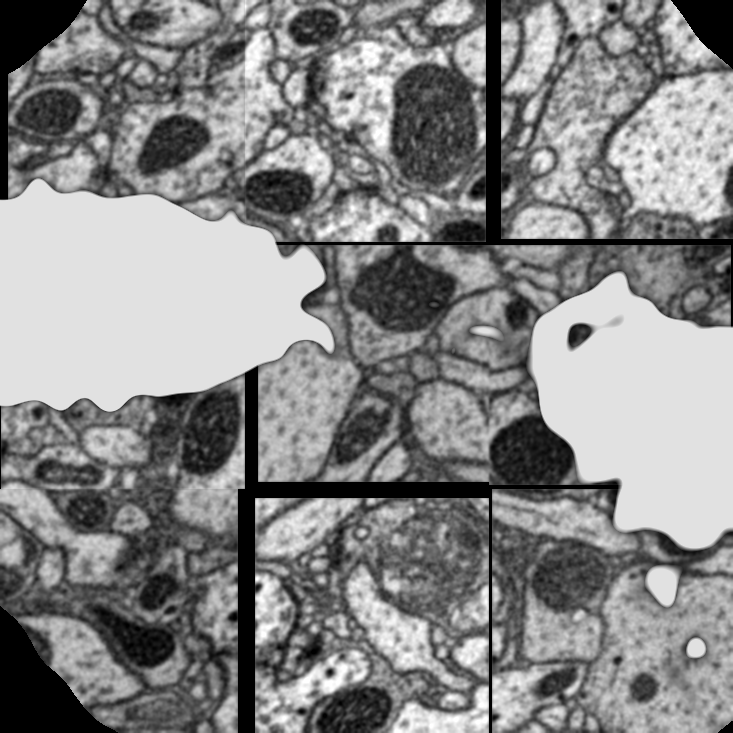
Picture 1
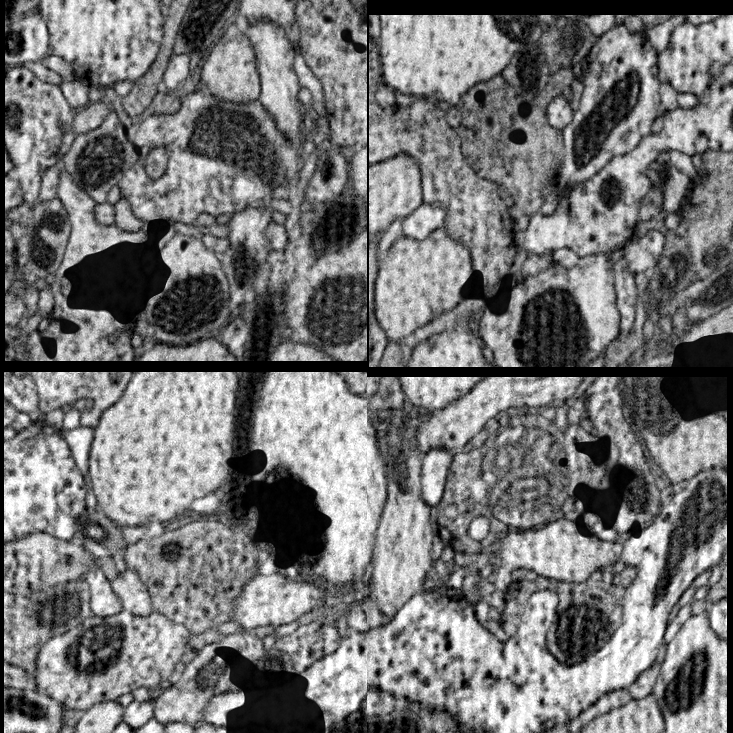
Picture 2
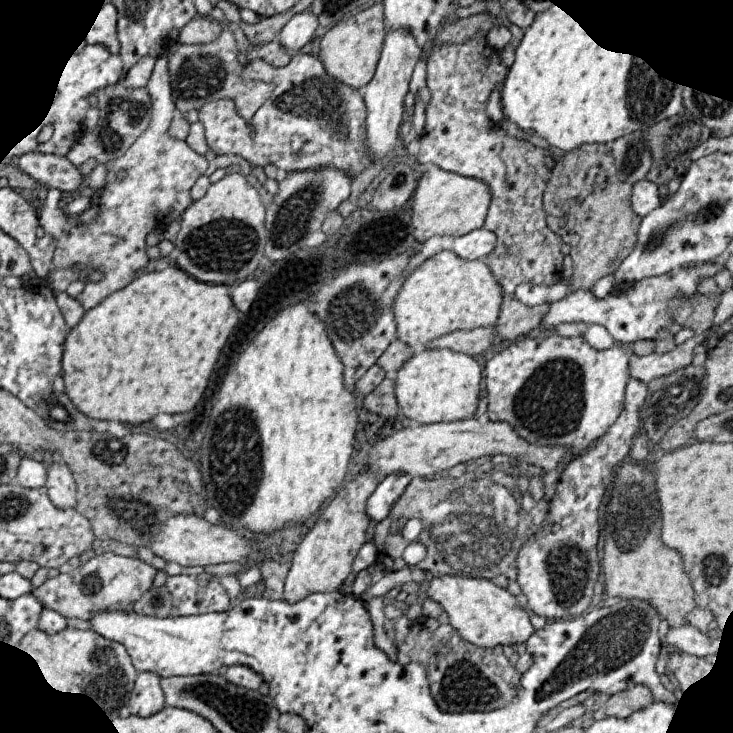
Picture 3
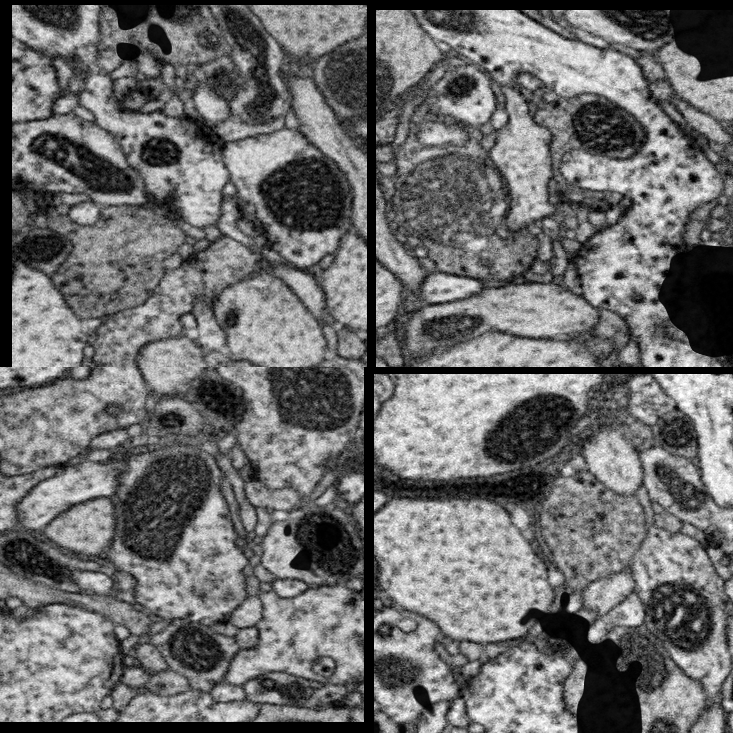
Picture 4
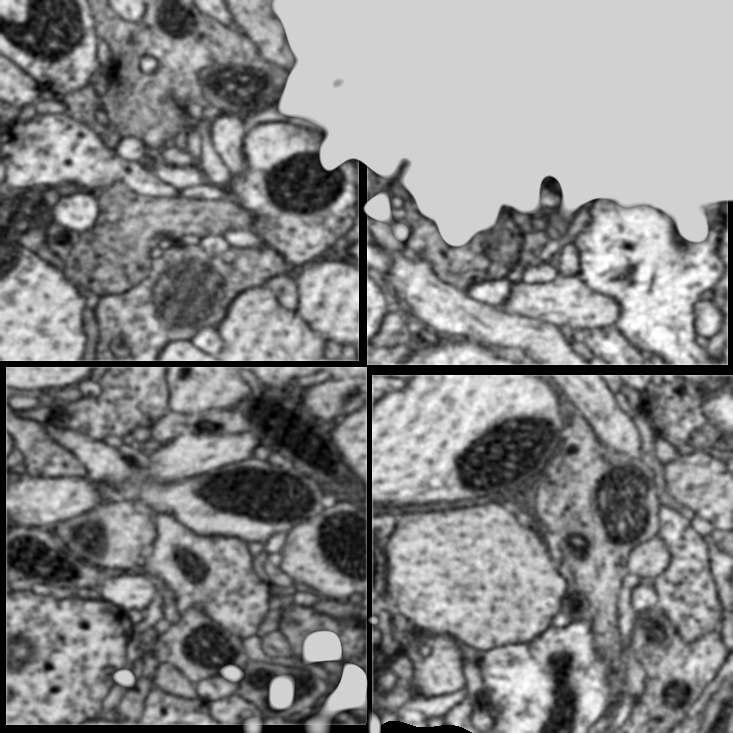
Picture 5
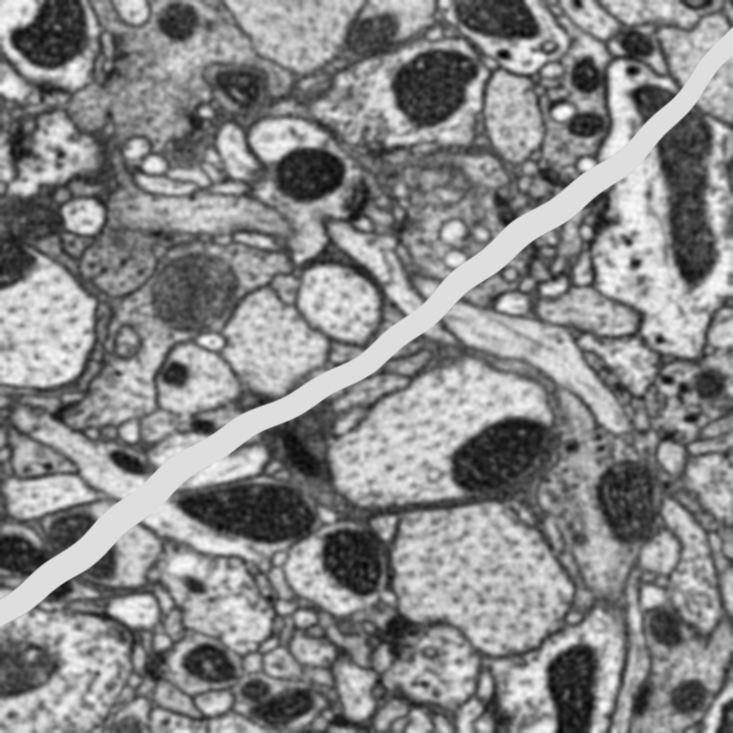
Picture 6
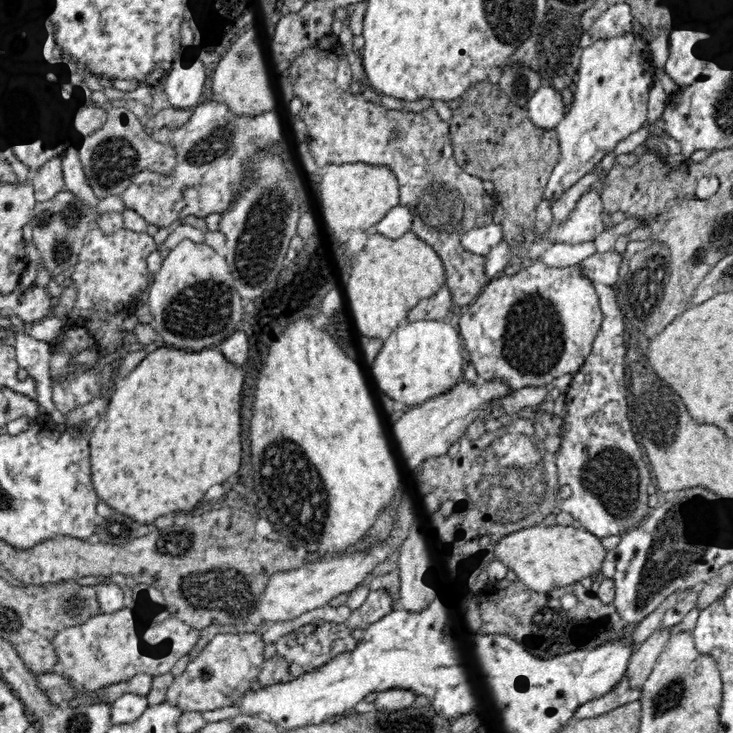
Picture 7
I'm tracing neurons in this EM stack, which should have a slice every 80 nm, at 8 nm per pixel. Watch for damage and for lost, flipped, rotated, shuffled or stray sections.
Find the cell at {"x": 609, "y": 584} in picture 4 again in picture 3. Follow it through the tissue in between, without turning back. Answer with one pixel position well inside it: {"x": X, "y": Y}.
{"x": 61, "y": 489}

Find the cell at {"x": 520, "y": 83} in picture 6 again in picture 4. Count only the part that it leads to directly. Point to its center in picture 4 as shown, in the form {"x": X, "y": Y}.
{"x": 522, "y": 152}

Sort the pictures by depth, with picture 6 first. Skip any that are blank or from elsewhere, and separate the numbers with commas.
6, 5, 7, 3, 2, 4, 1

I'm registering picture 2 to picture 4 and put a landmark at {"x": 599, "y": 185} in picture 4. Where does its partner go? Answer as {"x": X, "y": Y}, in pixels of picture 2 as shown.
{"x": 524, "y": 621}

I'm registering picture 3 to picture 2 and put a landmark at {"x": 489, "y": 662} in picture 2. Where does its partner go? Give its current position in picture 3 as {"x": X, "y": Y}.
{"x": 369, "y": 680}

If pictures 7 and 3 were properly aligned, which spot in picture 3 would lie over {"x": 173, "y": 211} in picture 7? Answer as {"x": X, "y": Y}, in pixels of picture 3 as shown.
{"x": 235, "y": 146}

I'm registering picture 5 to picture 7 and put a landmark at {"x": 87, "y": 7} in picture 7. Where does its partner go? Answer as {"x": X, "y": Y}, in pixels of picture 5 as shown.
{"x": 58, "y": 692}

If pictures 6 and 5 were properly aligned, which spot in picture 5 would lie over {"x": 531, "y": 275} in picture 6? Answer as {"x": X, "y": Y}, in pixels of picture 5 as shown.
{"x": 519, "y": 264}

